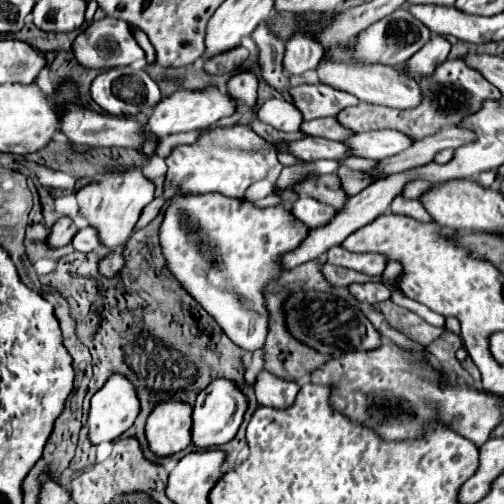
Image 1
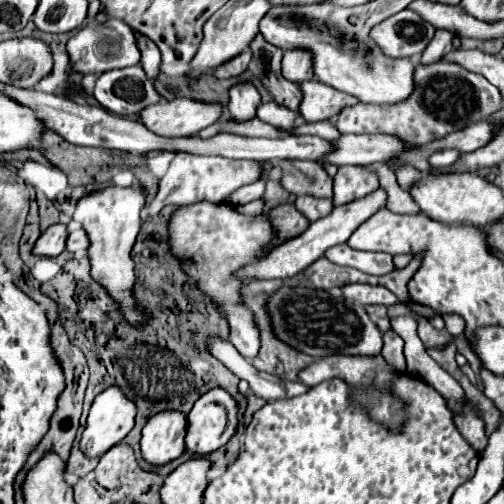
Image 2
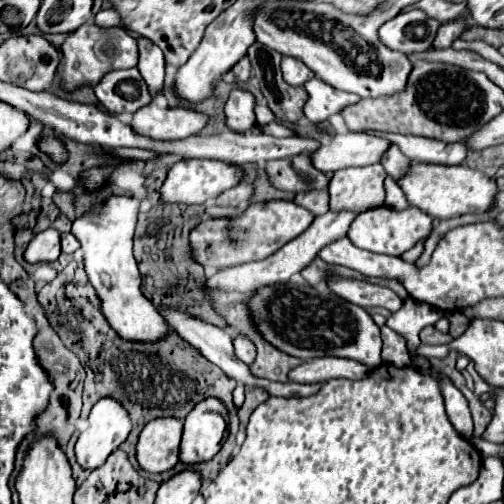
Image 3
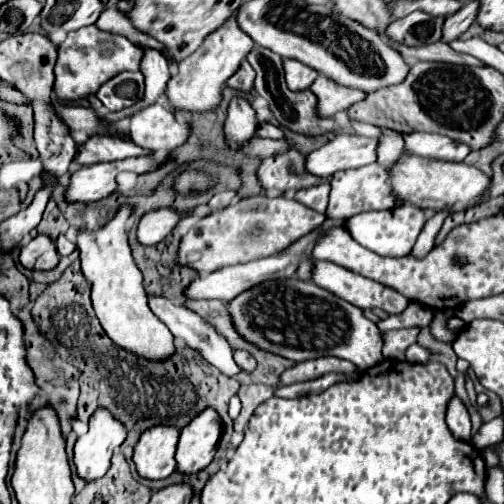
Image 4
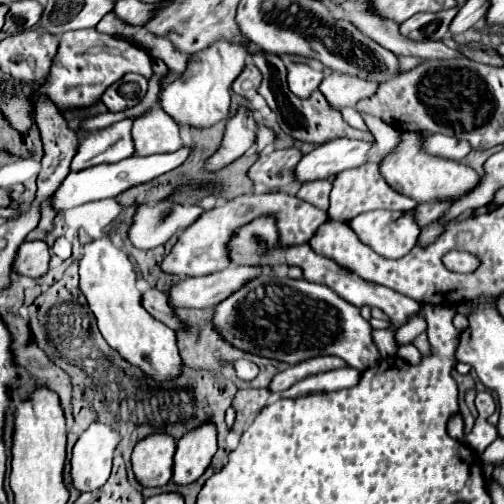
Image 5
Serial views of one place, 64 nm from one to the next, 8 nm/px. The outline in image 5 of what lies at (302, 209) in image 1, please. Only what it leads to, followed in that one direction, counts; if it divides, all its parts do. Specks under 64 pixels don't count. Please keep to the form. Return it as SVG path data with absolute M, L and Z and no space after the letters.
M314 180L314 182L306 182L300 190L298 190L298 198L314 204L316 208L328 210L328 194L332 190L332 182L330 180Z

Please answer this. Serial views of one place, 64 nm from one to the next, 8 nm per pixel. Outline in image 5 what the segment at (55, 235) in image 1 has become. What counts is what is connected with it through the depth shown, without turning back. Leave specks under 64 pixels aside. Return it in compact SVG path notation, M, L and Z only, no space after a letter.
M40 240L36 242L24 242L18 248L16 260L12 264L12 272L18 276L30 276L30 278L40 278L46 274L50 262L50 252L48 246Z

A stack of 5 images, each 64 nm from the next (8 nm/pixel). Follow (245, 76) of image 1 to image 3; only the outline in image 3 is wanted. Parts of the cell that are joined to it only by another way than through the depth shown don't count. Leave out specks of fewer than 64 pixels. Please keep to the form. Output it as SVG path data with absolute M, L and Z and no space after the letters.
M232 90L226 102L226 126L234 132L248 132L256 126L254 96L244 90Z

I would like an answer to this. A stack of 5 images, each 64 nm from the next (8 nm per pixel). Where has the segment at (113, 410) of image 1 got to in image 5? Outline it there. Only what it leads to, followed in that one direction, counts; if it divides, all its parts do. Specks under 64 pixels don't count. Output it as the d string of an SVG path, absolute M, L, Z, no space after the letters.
M94 422L76 442L70 460L72 488L80 494L94 492L106 484L112 470L112 456L120 434L108 424Z

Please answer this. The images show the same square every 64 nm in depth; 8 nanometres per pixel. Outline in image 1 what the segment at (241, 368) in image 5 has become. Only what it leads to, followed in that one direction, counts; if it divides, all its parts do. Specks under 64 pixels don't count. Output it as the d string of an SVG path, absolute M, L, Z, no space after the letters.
M220 194L176 196L160 228L160 244L170 272L190 296L222 326L242 350L262 348L268 330L264 286L280 276L280 254L296 248L308 226L286 208L254 208L252 202Z

